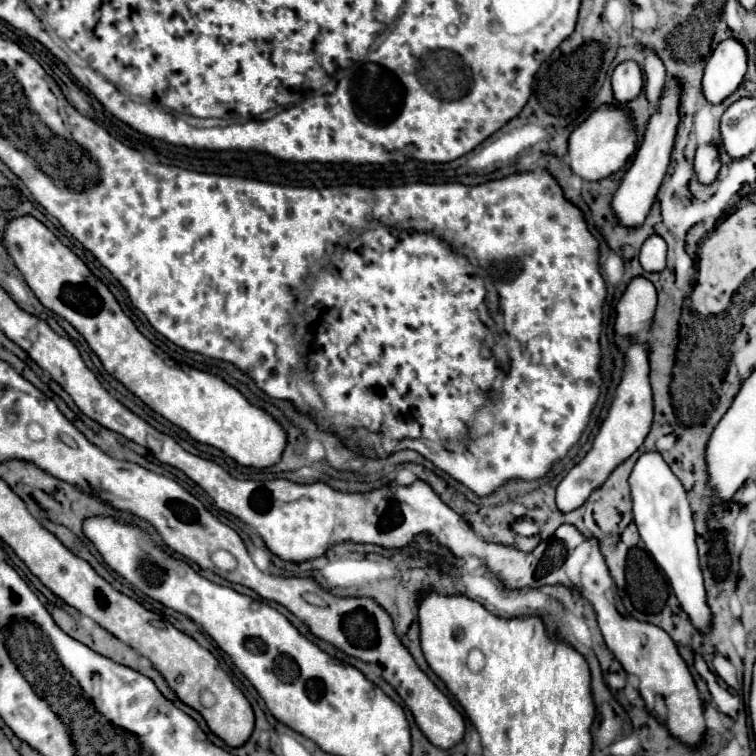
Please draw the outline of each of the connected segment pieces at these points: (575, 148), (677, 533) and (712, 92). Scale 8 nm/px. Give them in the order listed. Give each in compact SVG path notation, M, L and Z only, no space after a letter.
M602 105L584 123L580 123L570 135L568 165L574 175L586 181L598 181L622 169L626 159L636 151L636 133L628 121L628 111L622 107Z
M646 451L638 457L638 461L628 477L628 483L632 489L634 521L638 525L640 537L644 539L644 543L646 543L648 551L652 553L652 557L656 559L656 563L662 567L662 571L670 579L670 585L672 585L682 609L688 613L692 625L700 633L708 633L712 629L712 611L706 603L704 577L702 577L702 569L700 569L692 511L690 511L686 491L684 491L680 479L670 471L668 463L662 459L662 455L658 451Z
M726 39L710 55L704 77L702 93L708 103L722 103L730 97L746 75L746 51L740 41Z

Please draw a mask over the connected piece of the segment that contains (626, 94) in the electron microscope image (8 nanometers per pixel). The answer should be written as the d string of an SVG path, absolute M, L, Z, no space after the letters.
M634 61L620 63L612 73L612 91L614 91L614 99L620 105L626 105L632 99L636 99L642 91L642 85L644 85L642 71Z

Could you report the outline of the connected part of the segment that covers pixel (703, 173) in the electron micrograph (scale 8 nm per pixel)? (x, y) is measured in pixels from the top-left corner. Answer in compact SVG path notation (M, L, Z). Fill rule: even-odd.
M714 145L708 147L698 147L696 159L694 159L694 171L700 183L708 185L718 177L720 171L720 159L718 159L718 149Z

